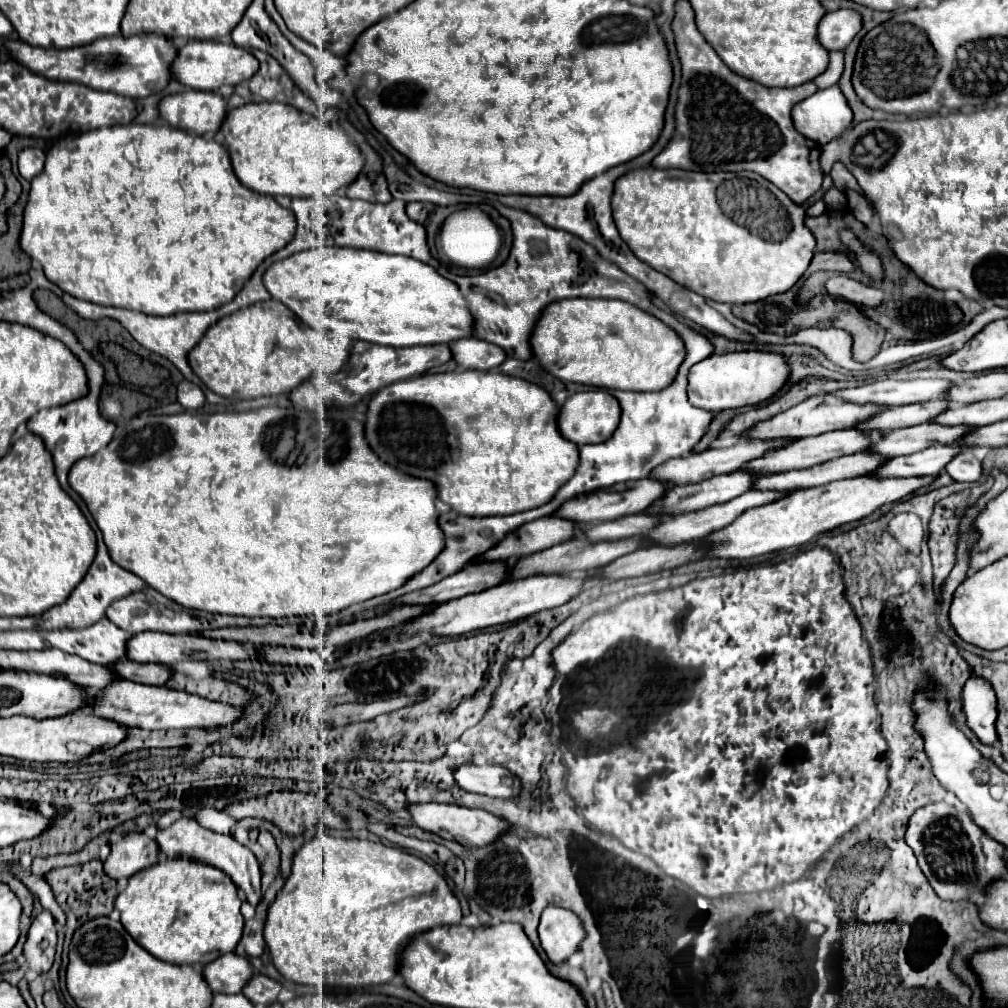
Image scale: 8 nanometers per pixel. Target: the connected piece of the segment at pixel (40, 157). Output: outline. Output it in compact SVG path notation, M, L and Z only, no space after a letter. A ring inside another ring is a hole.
M24 148L18 154L18 170L20 176L26 180L32 180L34 176L38 176L44 168L44 152L40 148Z

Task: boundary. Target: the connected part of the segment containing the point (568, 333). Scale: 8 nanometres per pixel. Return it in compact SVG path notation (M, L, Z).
M570 298L556 300L548 304L540 320L536 322L530 334L530 346L534 360L558 380L578 382L596 388L610 390L634 390L634 392L652 392L666 388L684 360L684 344L674 330L662 326L652 314L644 314L636 306L624 300L598 300L598 298Z

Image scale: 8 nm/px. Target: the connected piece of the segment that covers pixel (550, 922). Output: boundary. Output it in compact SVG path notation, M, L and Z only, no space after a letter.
M548 906L542 912L542 920L538 926L542 948L554 964L562 964L580 950L582 940L586 938L586 930L582 920L566 908Z

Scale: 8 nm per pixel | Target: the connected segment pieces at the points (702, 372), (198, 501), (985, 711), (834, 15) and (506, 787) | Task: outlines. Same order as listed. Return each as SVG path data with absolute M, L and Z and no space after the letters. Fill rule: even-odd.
M732 352L732 354L712 354L702 362L694 364L688 372L688 400L696 408L708 412L720 412L726 408L742 408L748 404L760 404L770 400L782 390L788 380L786 358L772 352Z
M260 408L252 412L216 412L216 414L174 414L174 416L138 416L124 428L118 428L112 442L98 454L80 458L68 474L72 490L86 502L92 518L102 530L110 558L124 570L134 572L150 588L166 598L194 610L216 614L246 614L246 616L326 616L342 608L364 602L368 598L400 588L410 576L426 568L444 548L442 532L436 524L436 488L428 480L406 476L386 462L378 460L364 438L364 424L332 410L326 416L296 408ZM234 610L266 610L266 612L234 612Z
M972 674L964 684L964 712L968 718L968 726L984 744L996 744L996 696L992 686L980 676Z
M854 10L826 12L818 22L818 42L826 50L844 50L862 26L860 14Z
M460 764L454 768L454 778L464 790L496 796L496 798L516 798L520 794L520 780L496 764Z

